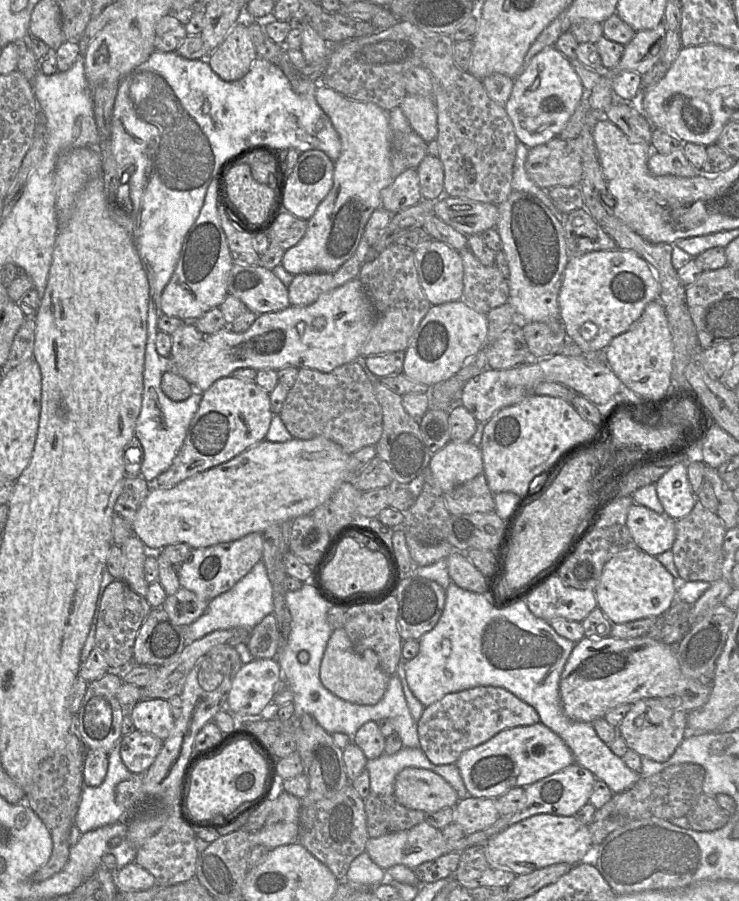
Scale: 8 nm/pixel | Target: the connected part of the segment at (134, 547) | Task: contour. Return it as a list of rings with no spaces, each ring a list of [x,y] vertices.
[[[136,535],[130,537],[122,546],[124,570],[122,580],[137,594],[146,597],[149,584],[145,579],[144,565],[148,555],[153,555]]]

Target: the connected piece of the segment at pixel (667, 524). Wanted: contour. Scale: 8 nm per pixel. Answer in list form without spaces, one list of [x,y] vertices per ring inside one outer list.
[[[633,503],[627,514],[626,525],[637,548],[655,557],[672,549],[676,521],[666,513],[660,515]]]

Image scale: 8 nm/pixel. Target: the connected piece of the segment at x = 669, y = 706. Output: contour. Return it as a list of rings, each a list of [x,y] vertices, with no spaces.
[[[679,697],[647,698],[634,702],[617,727],[629,749],[656,762],[667,761],[687,735],[688,712],[678,709]]]

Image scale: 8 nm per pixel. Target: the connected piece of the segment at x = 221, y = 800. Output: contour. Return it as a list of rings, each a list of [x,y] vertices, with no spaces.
[[[244,739],[227,746],[214,758],[201,761],[193,770],[185,800],[187,815],[193,819],[206,819],[226,814],[240,804],[255,799],[262,791],[266,779],[266,763]]]

